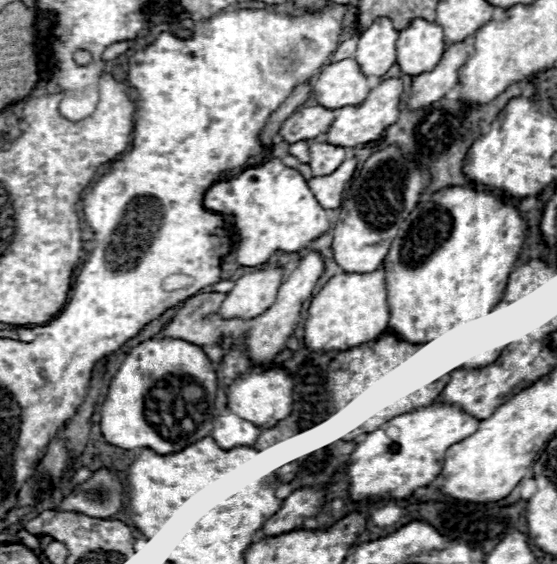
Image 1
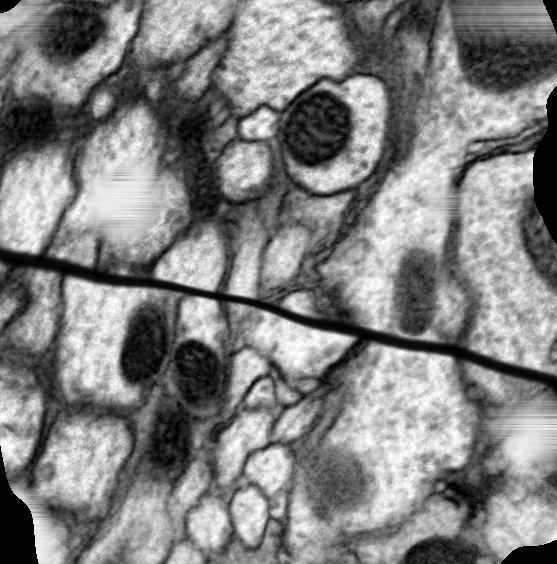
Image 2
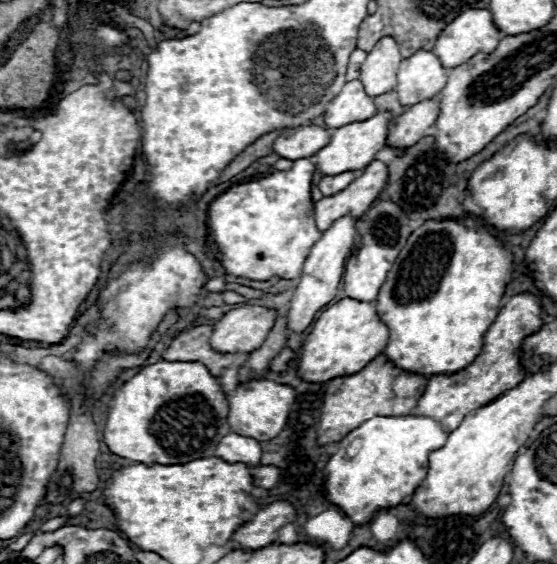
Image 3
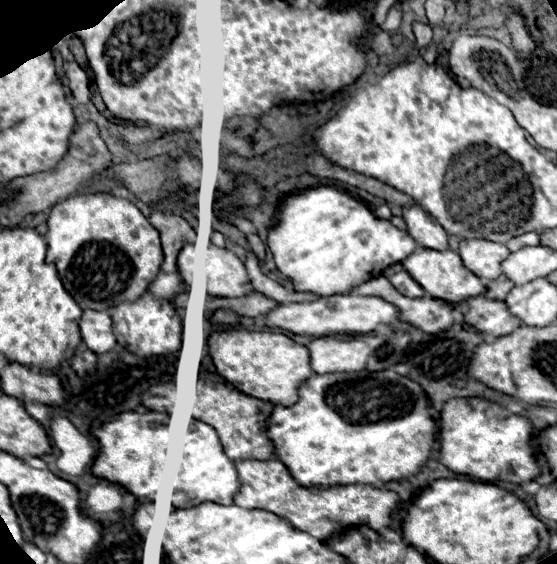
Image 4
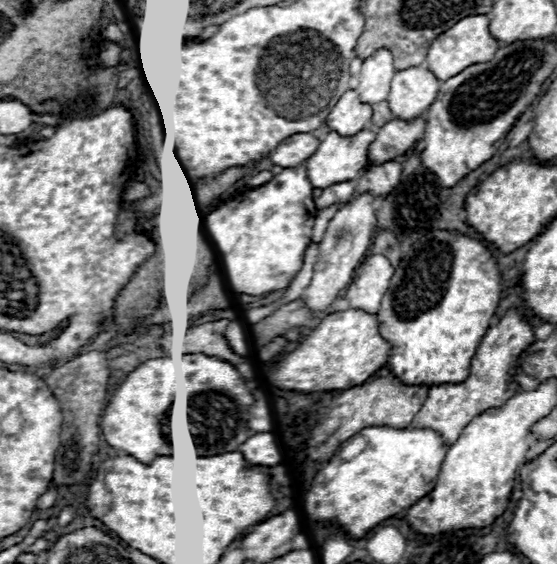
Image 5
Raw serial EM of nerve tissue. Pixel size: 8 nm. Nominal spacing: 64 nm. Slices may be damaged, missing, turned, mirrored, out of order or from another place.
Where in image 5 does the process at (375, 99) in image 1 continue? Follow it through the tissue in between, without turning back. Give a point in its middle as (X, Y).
(337, 158)

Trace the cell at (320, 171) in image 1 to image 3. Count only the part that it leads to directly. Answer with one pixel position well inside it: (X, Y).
(329, 186)

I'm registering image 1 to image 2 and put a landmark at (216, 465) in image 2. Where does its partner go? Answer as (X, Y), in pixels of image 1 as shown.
(391, 108)

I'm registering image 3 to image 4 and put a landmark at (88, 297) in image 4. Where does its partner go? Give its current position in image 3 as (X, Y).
(202, 446)

